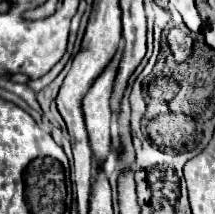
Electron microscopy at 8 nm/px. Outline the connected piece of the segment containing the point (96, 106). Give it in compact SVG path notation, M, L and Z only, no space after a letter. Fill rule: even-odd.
M114 57L110 65L94 79L82 97L82 113L86 121L86 131L90 139L90 147L96 159L96 165L104 165L106 157L112 151L112 87L118 71L118 59Z

